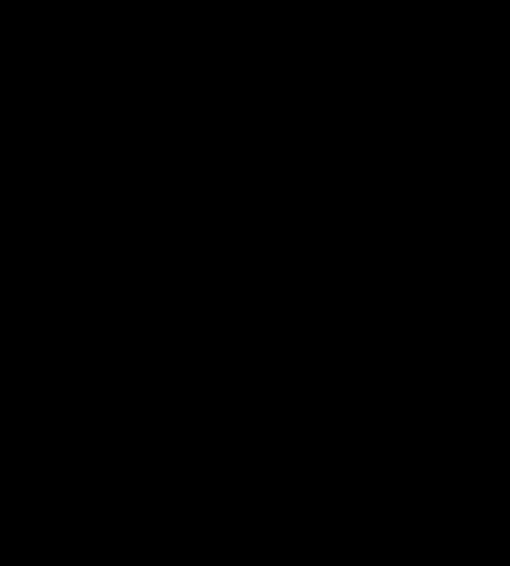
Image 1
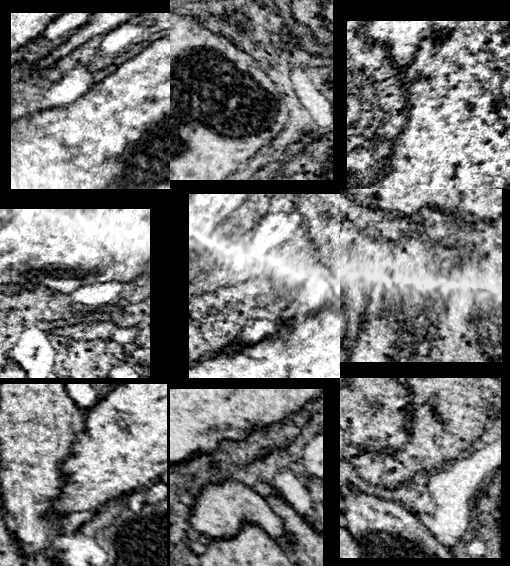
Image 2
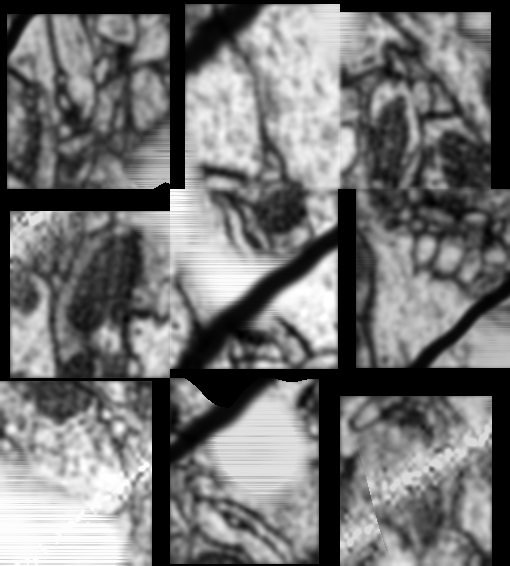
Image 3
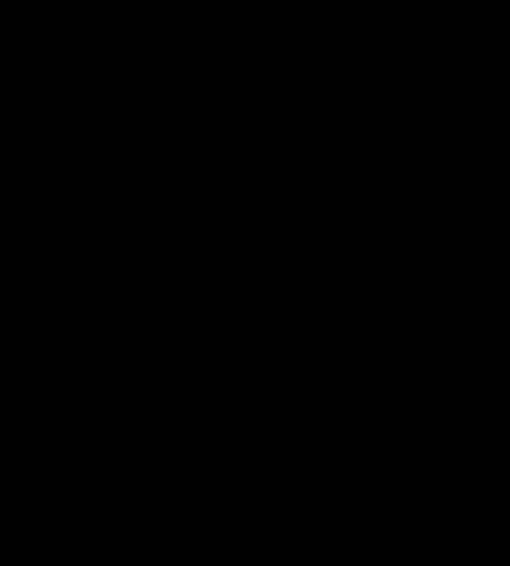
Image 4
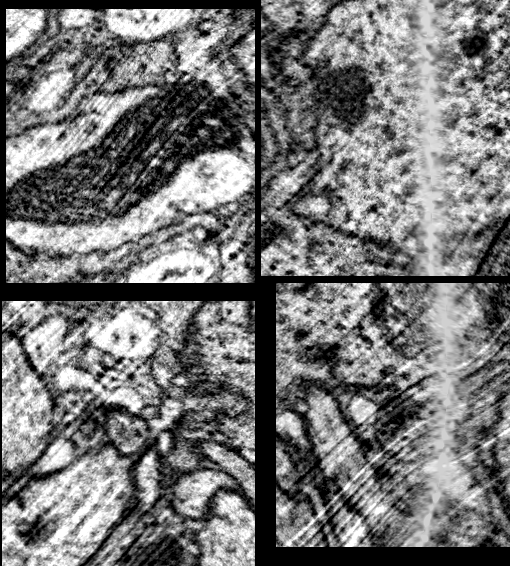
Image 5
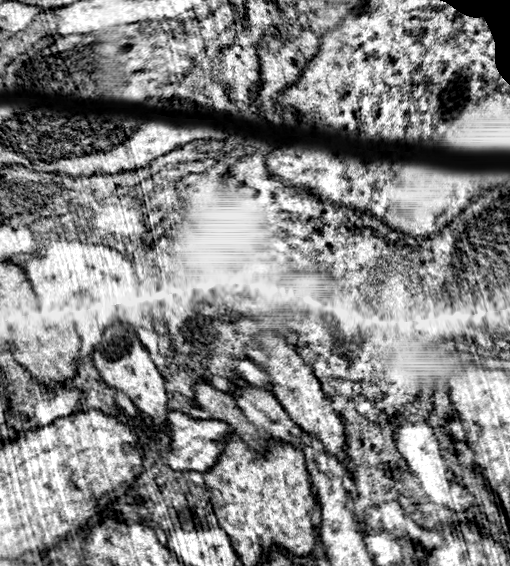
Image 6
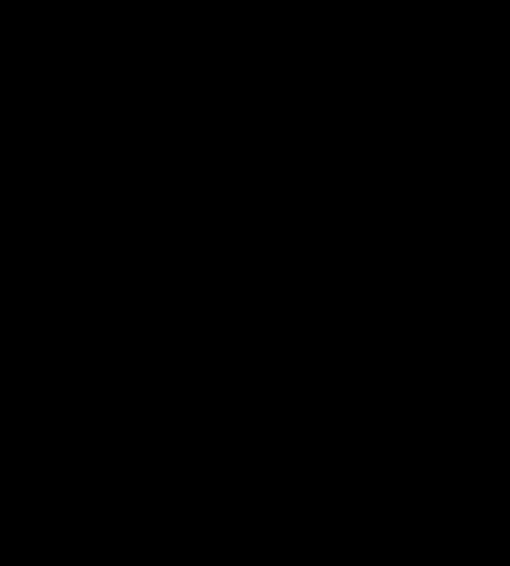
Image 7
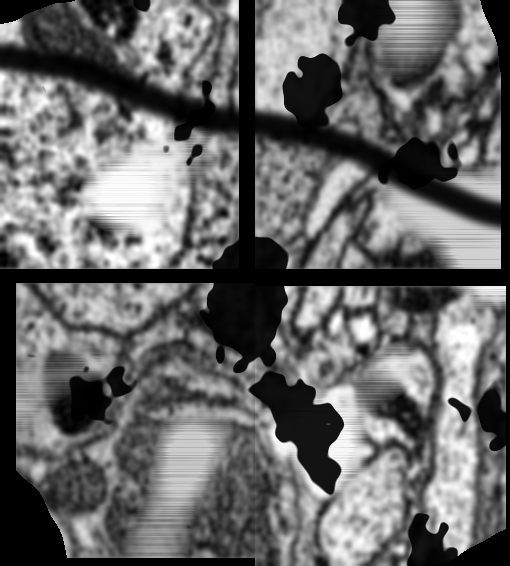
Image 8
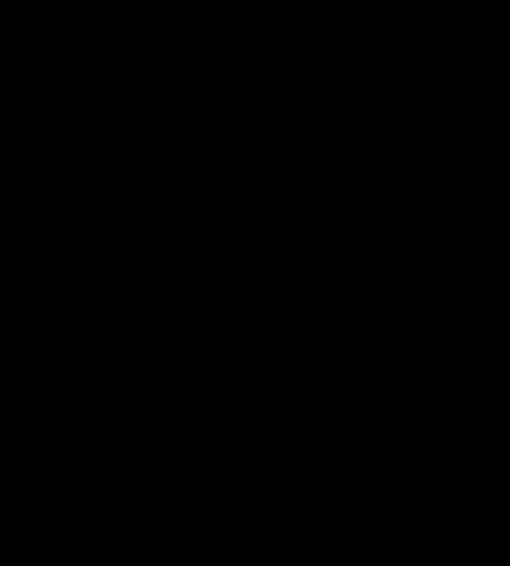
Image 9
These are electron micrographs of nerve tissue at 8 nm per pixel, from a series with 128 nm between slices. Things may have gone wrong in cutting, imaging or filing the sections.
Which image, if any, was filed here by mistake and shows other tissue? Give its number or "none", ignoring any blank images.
3

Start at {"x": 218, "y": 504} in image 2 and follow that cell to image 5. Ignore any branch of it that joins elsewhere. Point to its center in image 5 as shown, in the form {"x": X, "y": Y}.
{"x": 191, "y": 490}

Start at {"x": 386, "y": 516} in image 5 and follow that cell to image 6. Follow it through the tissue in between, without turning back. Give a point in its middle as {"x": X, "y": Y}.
{"x": 291, "y": 380}

